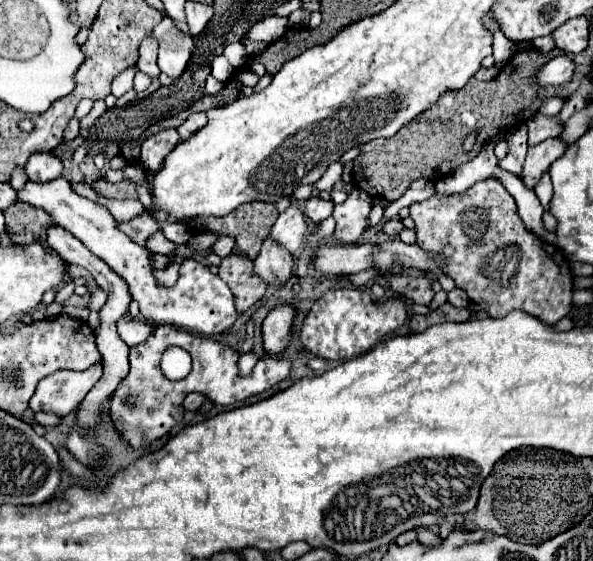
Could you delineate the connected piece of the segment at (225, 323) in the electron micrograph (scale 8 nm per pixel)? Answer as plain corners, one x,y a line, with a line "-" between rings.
58,177
48,183
28,181
24,189
18,191
18,197
20,201
26,201
34,207
44,209
56,223
60,223
60,227
68,229
94,255
104,259
112,267
112,271
116,271
128,283
128,291
132,291
132,299
138,301
140,305
140,319
152,325
174,325
202,337
222,335
234,325
238,317
238,311
234,307
234,297
232,297
232,291
226,287
226,283
220,281
218,275
212,275
206,265
194,259
184,259
180,263
178,281
172,287
158,285
154,277
154,265
152,265
154,253
148,247
140,247
138,243
128,239
128,235
124,235
116,227
116,221
106,207
100,207
94,201
74,193
70,183
64,177

